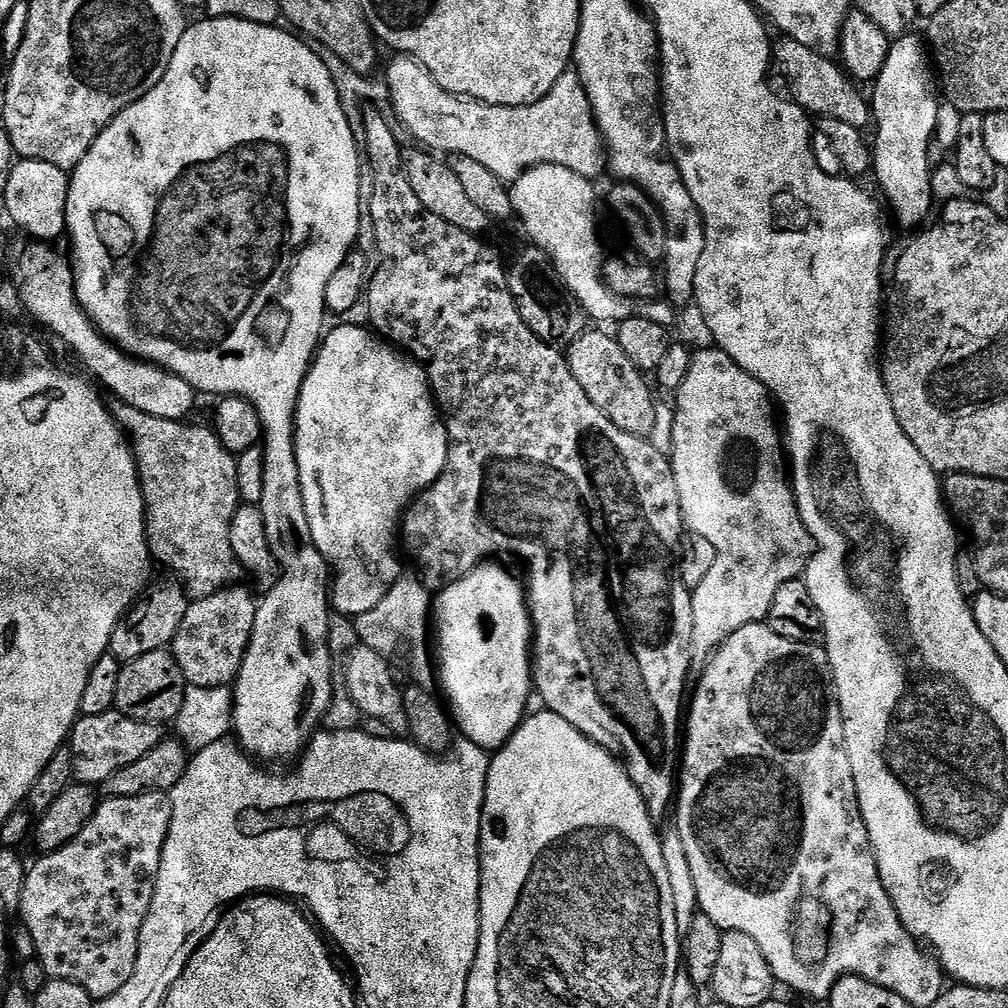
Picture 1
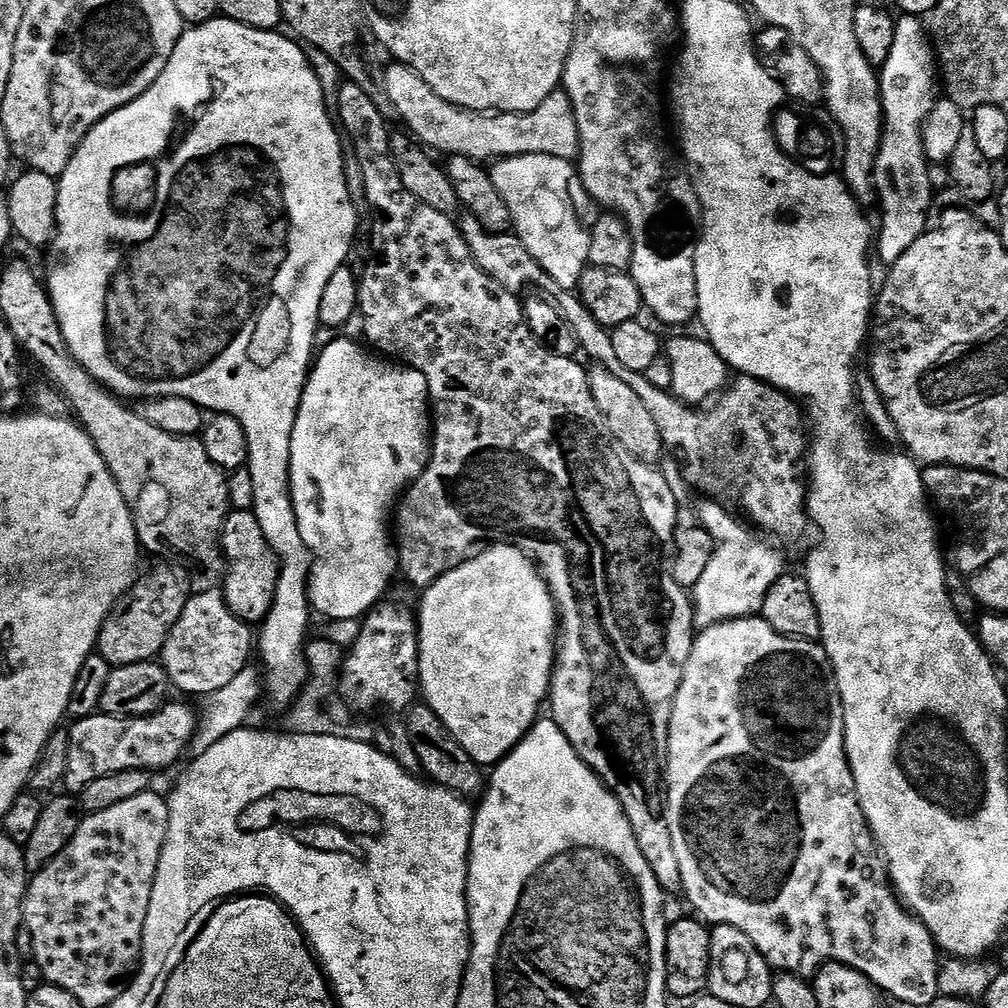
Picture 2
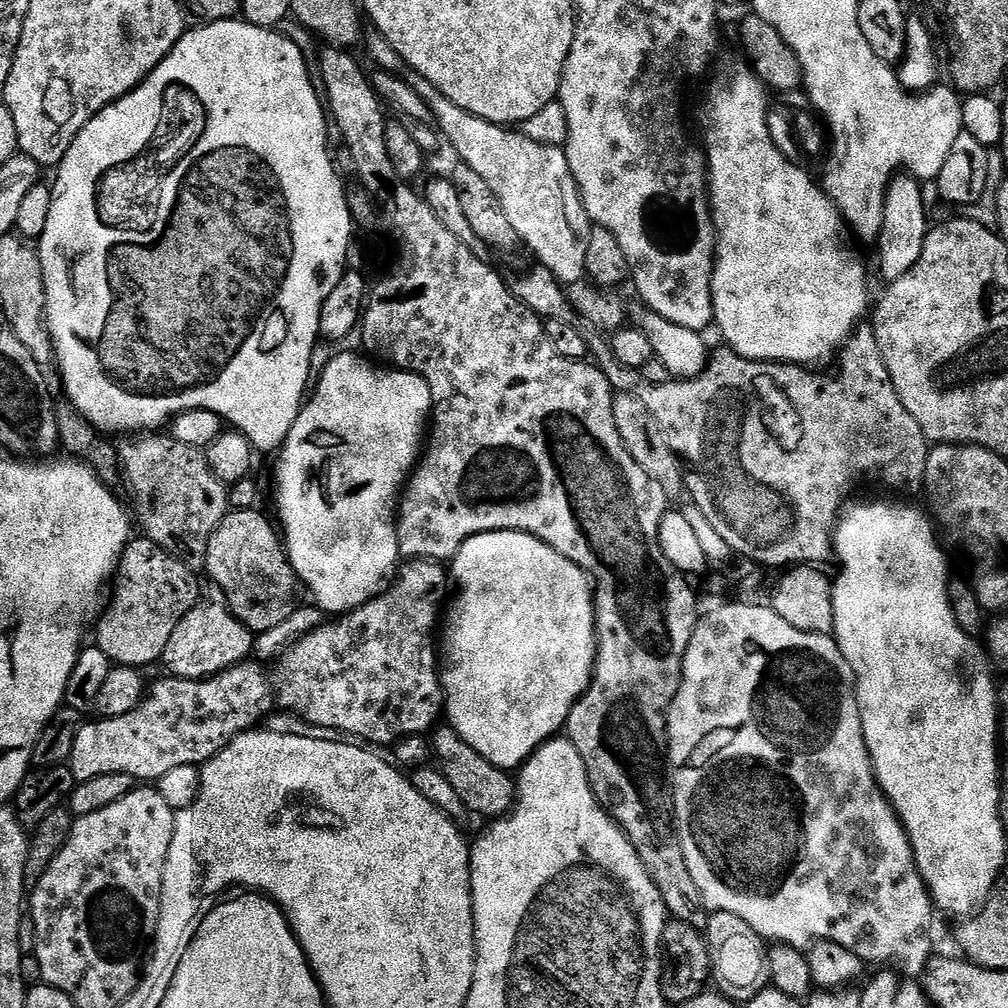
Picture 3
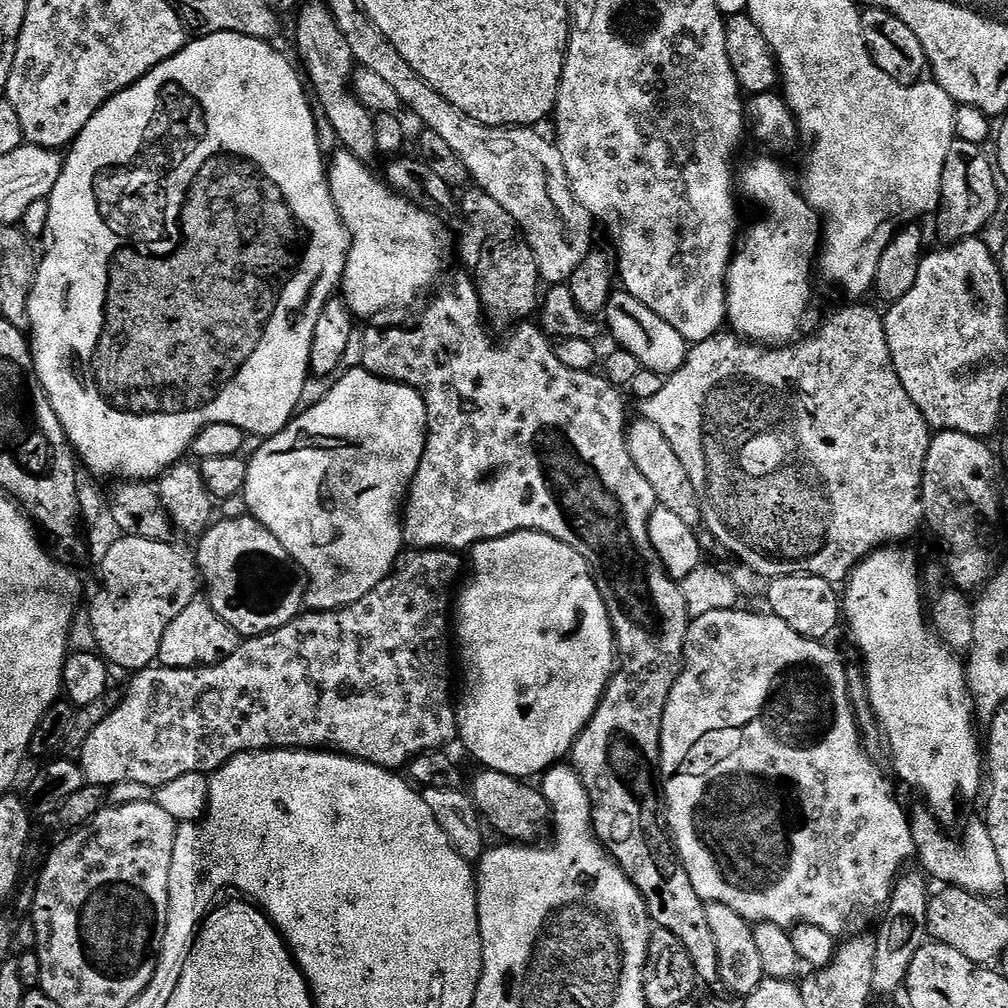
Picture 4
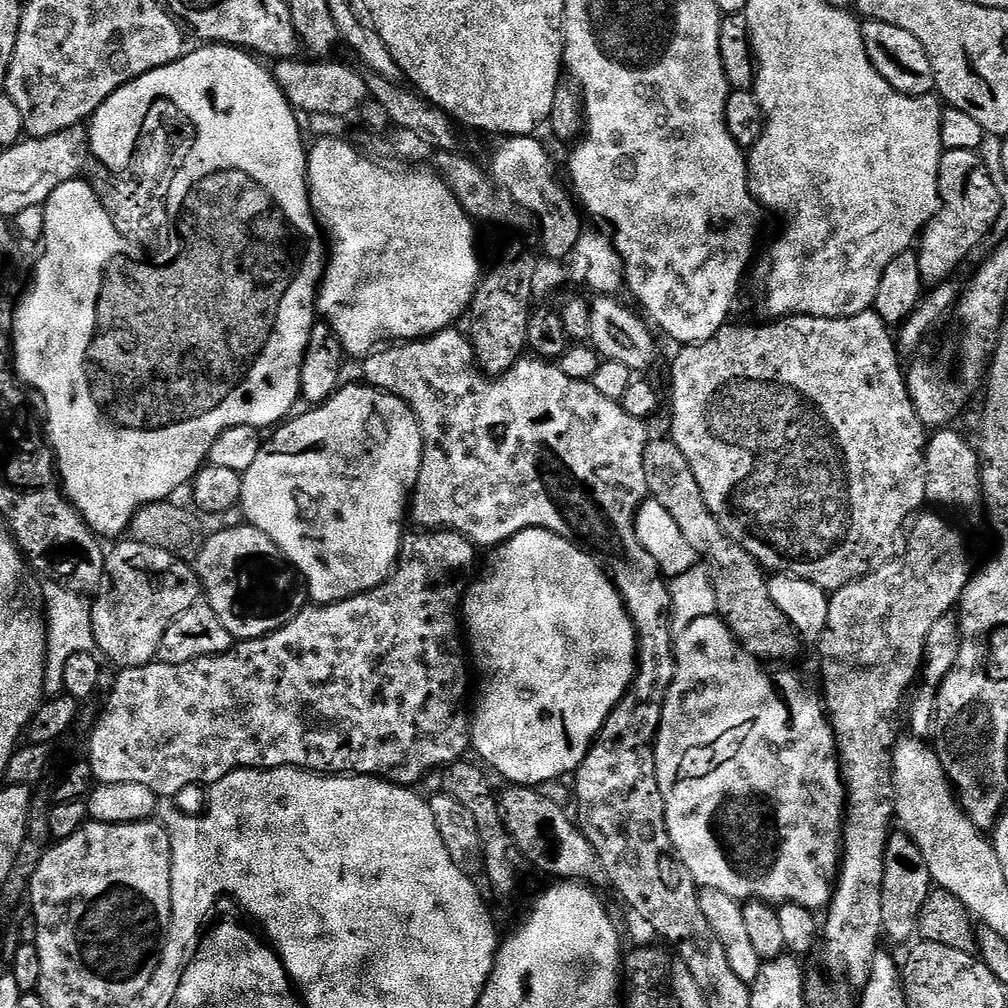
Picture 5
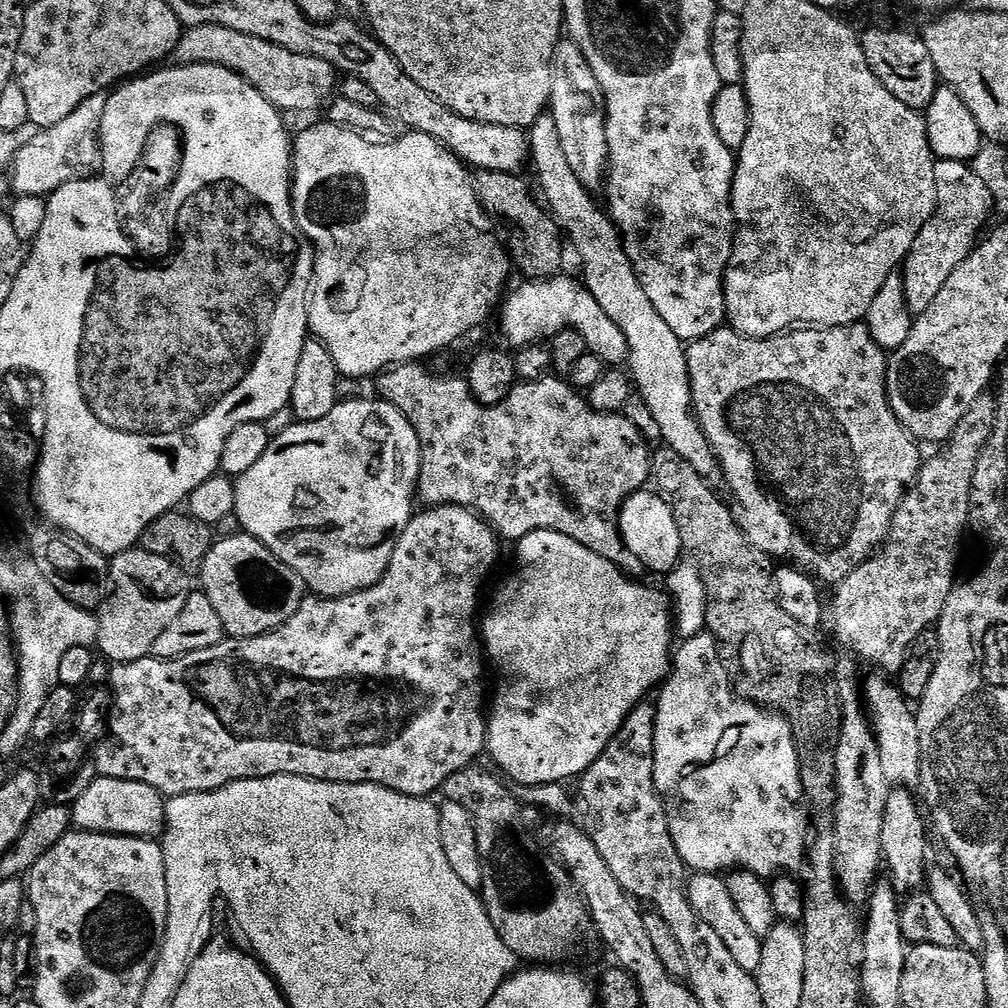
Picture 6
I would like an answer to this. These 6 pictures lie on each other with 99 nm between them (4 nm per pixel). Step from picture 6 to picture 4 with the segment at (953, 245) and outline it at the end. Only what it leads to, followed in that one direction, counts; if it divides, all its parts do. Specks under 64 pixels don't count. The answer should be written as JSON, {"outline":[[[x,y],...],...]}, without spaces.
{"outline":[[[952,141],[946,154],[946,166],[942,174],[942,190],[940,191],[940,236],[941,241],[955,242],[971,240],[979,237],[995,221],[996,214],[1001,211],[998,190],[995,189],[994,173],[986,162],[981,145]]]}

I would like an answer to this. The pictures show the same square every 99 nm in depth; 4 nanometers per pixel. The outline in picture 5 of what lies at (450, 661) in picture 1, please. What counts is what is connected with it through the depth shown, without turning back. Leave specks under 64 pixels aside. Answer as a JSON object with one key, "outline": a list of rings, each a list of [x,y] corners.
{"outline":[[[527,528],[521,532],[515,532],[509,540],[491,549],[489,556],[492,557],[488,560],[488,569],[485,570],[484,576],[477,575],[467,585],[462,601],[462,624],[466,629],[466,644],[470,649],[471,659],[474,664],[476,659],[478,667],[485,668],[484,685],[480,688],[480,701],[477,702],[476,708],[474,704],[474,715],[471,717],[470,748],[473,753],[476,751],[485,760],[483,763],[489,769],[492,767],[498,775],[505,776],[509,785],[548,786],[544,784],[558,779],[559,776],[571,777],[575,773],[586,758],[588,749],[592,747],[596,736],[602,730],[606,718],[610,718],[618,702],[622,702],[622,698],[627,694],[628,687],[636,676],[638,663],[636,627],[630,618],[624,599],[620,597],[620,592],[612,583],[612,577],[604,571],[600,561],[591,552],[585,552],[577,544],[550,530]]]}

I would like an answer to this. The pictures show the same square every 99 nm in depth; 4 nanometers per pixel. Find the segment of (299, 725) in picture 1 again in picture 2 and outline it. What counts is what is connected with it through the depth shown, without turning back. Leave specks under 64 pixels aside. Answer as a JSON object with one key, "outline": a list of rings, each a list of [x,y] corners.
{"outline":[[[265,450],[262,454],[249,454],[246,467],[250,478],[254,478],[258,526],[262,526],[262,534],[266,534],[266,542],[270,542],[270,550],[274,550],[280,564],[276,601],[262,621],[264,629],[258,632],[258,656],[264,659],[262,672],[267,678],[267,699],[288,706],[305,691],[304,683],[310,680],[304,648],[310,640],[308,623],[314,617],[310,603],[312,551],[302,542],[302,530],[298,530],[298,514],[292,501],[290,451]]]}

